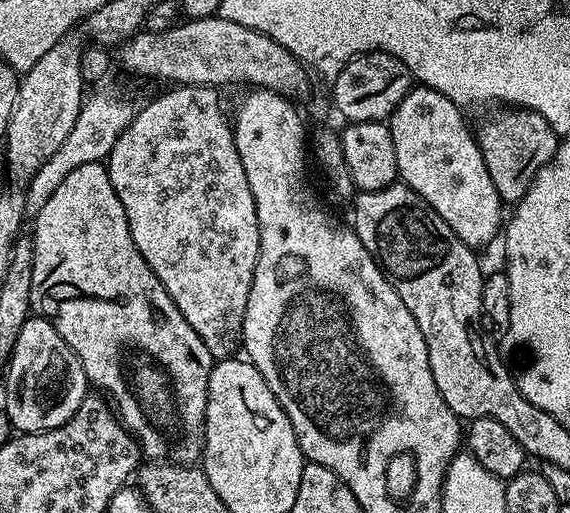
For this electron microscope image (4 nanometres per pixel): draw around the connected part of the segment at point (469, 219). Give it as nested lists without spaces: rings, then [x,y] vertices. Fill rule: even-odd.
[[[423,86],[413,87],[412,91],[402,98],[390,117],[390,127],[394,138],[394,158],[398,158],[398,176],[403,183],[417,192],[425,202],[434,209],[454,230],[454,234],[466,247],[480,250],[483,244],[499,237],[502,232],[502,201],[498,190],[494,190],[494,182],[490,182],[490,170],[486,170],[486,162],[482,158],[480,145],[476,143],[473,129],[468,129],[464,121],[465,113],[459,104],[450,102],[438,90]]]

